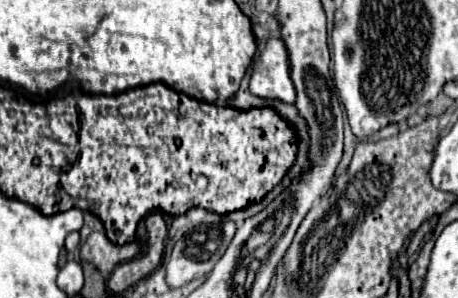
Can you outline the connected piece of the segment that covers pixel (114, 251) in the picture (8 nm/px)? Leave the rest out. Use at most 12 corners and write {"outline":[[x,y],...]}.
{"outline":[[103,231],[81,245],[81,259],[109,277],[133,259],[141,243],[115,245]]}

